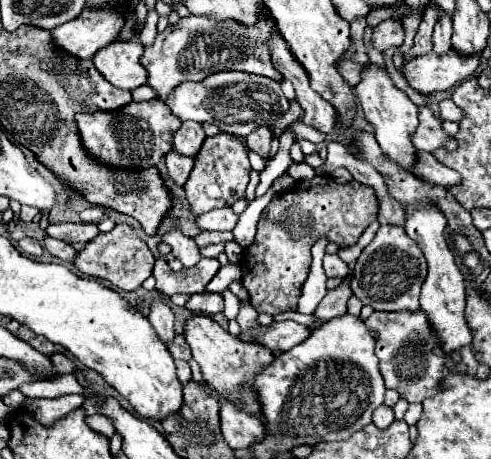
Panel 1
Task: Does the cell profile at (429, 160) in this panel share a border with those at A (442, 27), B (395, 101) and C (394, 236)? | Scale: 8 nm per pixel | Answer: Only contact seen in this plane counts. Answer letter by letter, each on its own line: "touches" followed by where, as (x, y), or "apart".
A: apart
B: touches (416, 162)
C: apart

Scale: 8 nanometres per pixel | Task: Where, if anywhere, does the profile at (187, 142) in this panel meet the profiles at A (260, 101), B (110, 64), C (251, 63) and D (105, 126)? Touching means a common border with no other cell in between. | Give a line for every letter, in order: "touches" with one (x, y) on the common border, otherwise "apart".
A: touches (193, 120)
B: apart
C: apart
D: touches (174, 134)

